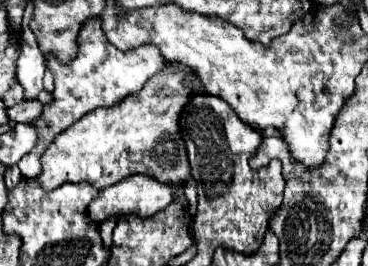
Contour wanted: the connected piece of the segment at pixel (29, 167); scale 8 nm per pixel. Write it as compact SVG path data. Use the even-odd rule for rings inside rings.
M92 18L84 24L84 30L80 32L78 56L70 64L60 64L54 56L48 56L46 68L54 74L56 88L52 92L54 100L44 106L44 114L40 118L32 120L32 126L40 130L40 142L36 142L36 150L30 150L20 162L20 170L24 178L36 178L40 174L42 164L40 164L40 154L52 144L52 140L72 126L76 120L80 120L84 114L104 106L116 106L130 94L136 94L142 90L146 80L150 80L156 72L160 72L166 66L166 60L162 58L160 50L156 46L140 46L136 50L116 50L112 44L106 40L102 28L100 28L100 18Z

